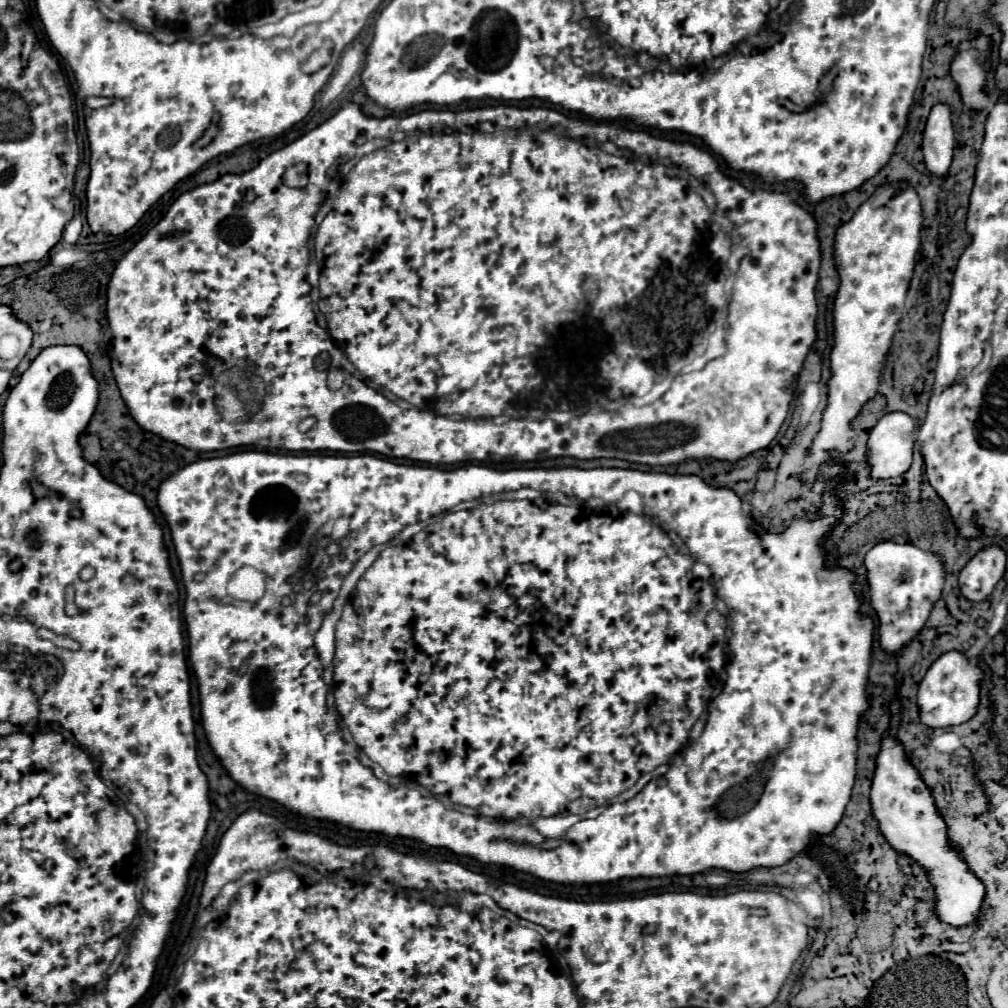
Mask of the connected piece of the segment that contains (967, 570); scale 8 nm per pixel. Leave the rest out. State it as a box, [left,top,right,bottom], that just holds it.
[958,546,1006,602]

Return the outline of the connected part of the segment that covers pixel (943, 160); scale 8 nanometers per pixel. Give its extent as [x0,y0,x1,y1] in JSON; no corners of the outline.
[922,104,954,176]

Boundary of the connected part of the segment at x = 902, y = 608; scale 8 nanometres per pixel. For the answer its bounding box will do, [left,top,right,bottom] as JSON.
[864,542,944,652]

